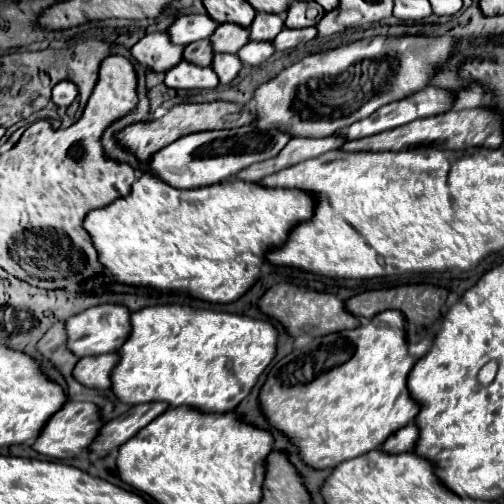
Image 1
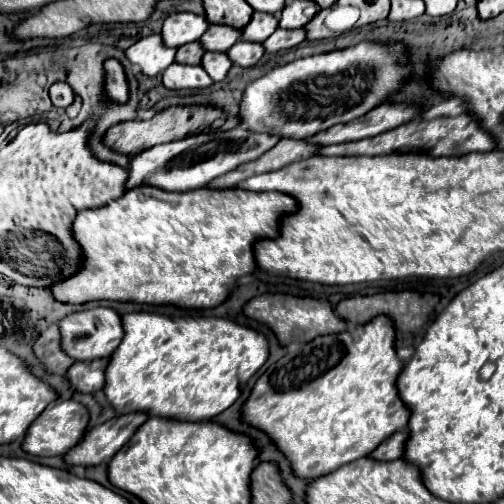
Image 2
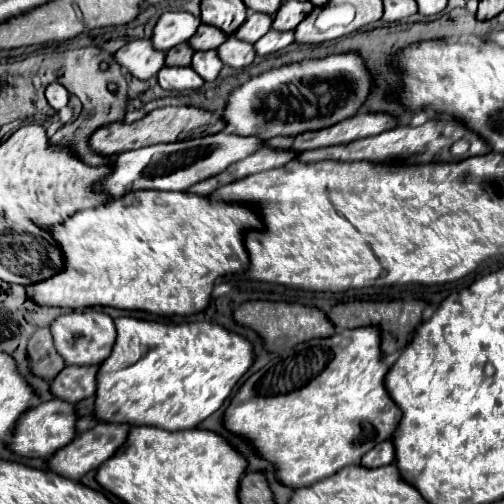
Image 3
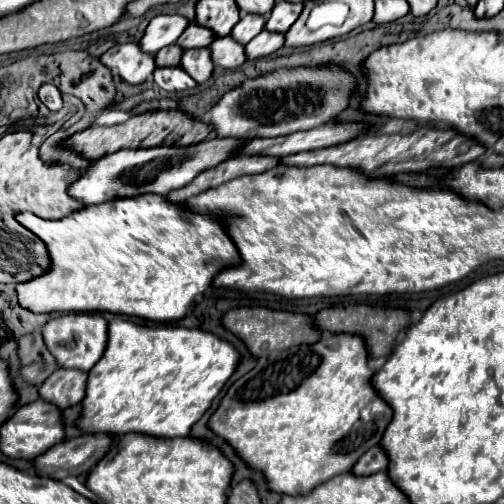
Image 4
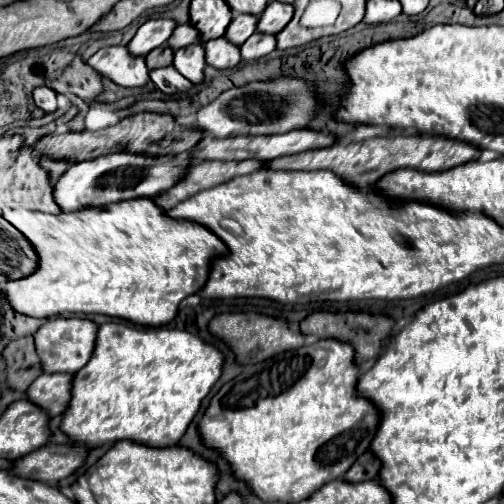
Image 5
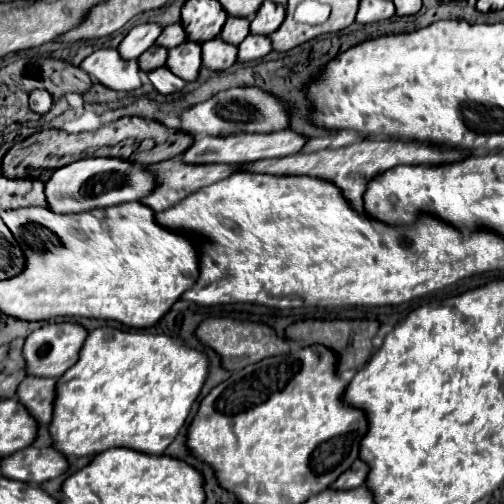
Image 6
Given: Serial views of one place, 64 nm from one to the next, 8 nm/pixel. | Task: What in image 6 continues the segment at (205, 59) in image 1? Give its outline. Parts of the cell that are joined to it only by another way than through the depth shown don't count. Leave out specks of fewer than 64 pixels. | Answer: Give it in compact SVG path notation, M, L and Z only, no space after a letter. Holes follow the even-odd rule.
M152 46L148 48L148 52L144 52L138 62L140 62L140 68L144 68L144 72L150 72L150 70L156 70L160 66L164 66L168 60L168 50L166 48L160 48L160 46Z

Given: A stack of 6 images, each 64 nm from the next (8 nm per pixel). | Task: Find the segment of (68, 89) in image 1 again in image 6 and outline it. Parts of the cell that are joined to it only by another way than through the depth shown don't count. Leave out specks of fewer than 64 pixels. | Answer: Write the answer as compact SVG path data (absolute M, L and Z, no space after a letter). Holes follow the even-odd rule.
M32 90L30 92L30 108L38 114L46 114L52 108L52 94L44 90Z

